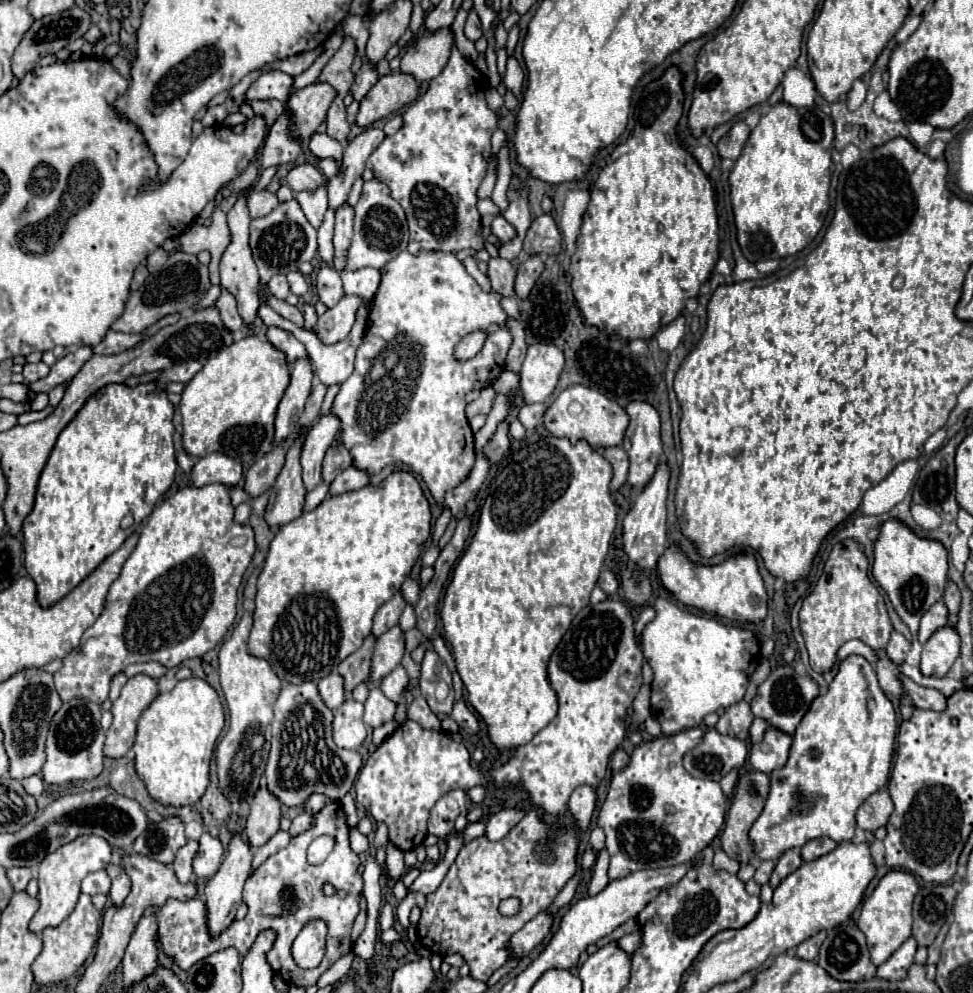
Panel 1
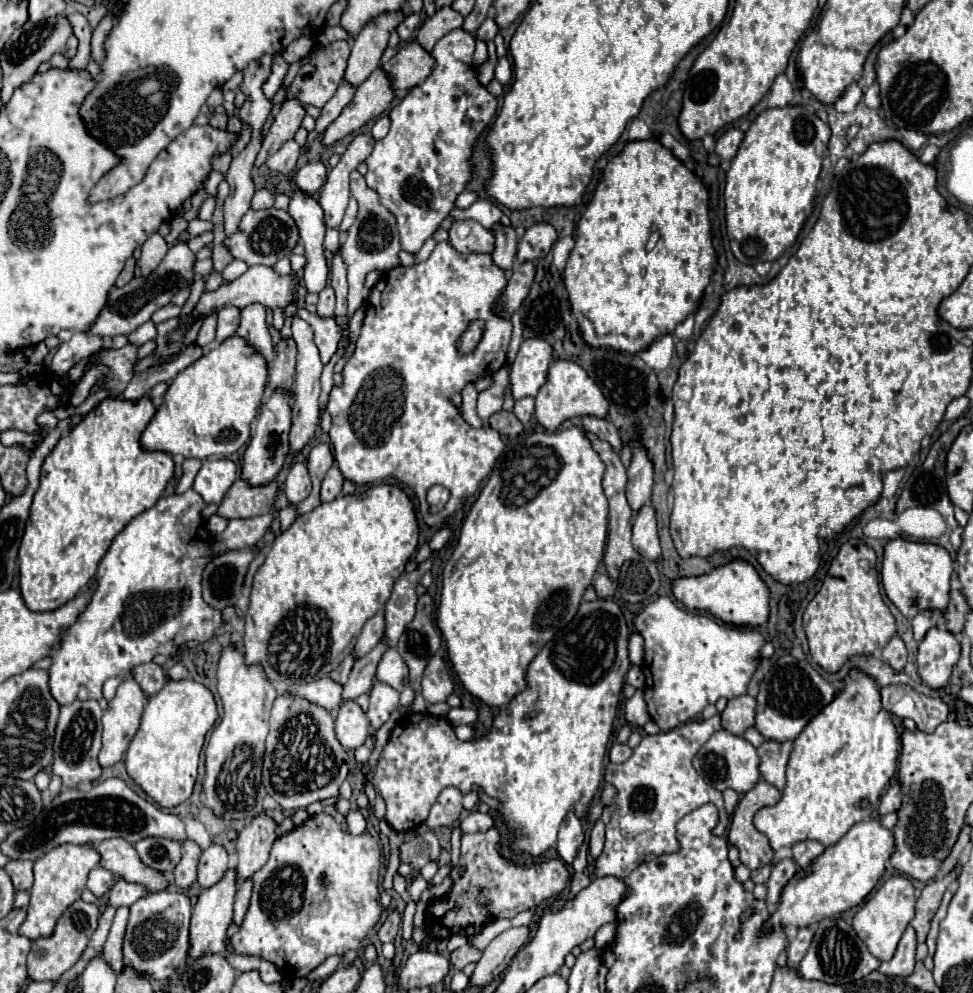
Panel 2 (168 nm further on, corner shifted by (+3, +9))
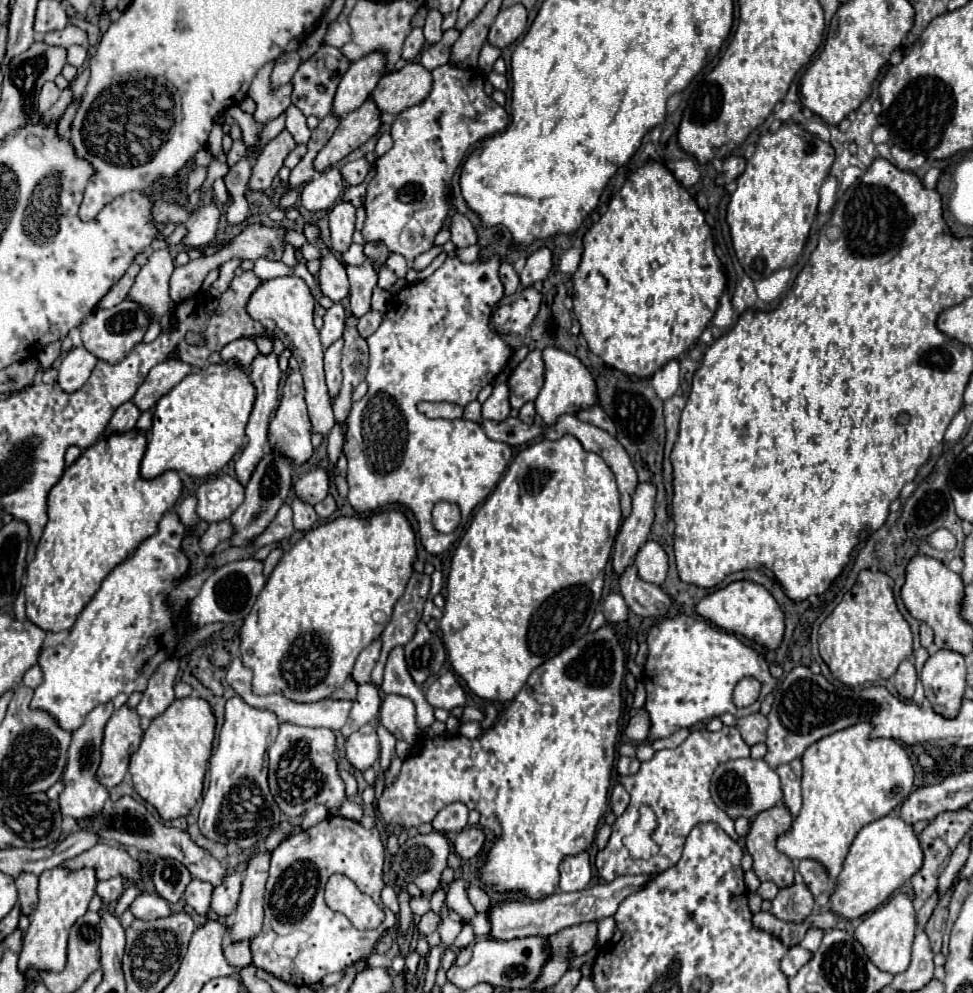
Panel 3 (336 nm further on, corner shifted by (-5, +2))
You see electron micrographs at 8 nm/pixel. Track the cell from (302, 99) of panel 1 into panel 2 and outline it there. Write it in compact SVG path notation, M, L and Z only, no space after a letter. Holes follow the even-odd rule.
M289 100L281 106L281 110L275 116L275 122L271 124L271 128L269 128L265 140L263 140L263 146L257 154L255 168L259 168L269 154L277 152L287 140L291 140L295 136L295 132L301 126L303 116L305 116L305 110L301 108L301 104L297 100Z

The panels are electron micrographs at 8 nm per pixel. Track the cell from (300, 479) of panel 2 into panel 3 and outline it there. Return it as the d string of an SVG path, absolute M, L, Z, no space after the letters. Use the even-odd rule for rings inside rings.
M295 497L291 501L291 509L295 513L293 521L295 521L295 529L297 531L309 531L317 523L317 513L313 511L311 503L301 503L301 499Z

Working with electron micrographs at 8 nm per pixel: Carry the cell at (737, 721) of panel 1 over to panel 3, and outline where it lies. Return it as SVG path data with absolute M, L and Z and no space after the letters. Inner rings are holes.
M753 713L753 715L737 719L735 727L741 733L743 741L751 747L755 743L765 741L765 735L767 735L767 717L763 717L761 713Z

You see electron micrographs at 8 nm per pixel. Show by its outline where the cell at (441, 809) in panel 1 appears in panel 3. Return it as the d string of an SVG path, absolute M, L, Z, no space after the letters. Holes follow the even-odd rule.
M451 803L437 813L431 825L435 831L441 833L457 833L467 827L467 817L469 817L469 809L463 803Z

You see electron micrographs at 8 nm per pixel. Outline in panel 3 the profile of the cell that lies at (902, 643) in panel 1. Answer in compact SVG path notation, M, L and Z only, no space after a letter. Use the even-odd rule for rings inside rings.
M903 659L895 677L893 677L893 683L901 695L901 699L911 699L913 697L913 691L915 691L915 683L917 683L917 673L915 673L915 667L913 667L913 661L911 659Z

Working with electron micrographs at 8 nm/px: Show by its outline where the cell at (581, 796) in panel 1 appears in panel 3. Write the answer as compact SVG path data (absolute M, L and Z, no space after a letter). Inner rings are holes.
M581 851L577 855L567 855L561 861L561 881L559 881L559 889L561 891L581 891L589 885L591 879L591 861L589 861L589 853Z

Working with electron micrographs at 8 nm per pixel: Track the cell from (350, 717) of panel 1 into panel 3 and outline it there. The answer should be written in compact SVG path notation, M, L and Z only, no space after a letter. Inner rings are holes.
M365 725L347 739L347 759L359 771L365 771L379 757L379 739L373 725Z

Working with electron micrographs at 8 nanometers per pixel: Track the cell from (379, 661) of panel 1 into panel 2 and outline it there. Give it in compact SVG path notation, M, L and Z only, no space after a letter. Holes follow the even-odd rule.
M379 642L367 656L355 662L349 682L343 686L343 700L357 700L361 694L367 694L375 680L377 664L385 652L385 642Z

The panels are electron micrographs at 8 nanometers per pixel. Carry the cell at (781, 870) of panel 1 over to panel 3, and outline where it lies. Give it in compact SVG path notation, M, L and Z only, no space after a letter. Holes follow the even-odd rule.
M793 883L791 887L779 889L773 899L771 913L783 921L803 921L813 909L813 895L805 883Z

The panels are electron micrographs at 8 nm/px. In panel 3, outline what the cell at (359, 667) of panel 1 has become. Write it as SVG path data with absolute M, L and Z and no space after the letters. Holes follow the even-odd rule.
M349 677L331 697L333 699L349 699L349 701L353 701L355 695L357 695L357 683L353 681L353 677Z

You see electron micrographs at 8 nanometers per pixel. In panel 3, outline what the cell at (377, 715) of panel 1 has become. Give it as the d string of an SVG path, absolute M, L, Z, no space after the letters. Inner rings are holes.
M385 695L379 719L387 731L391 731L397 739L407 741L409 745L417 743L417 739L421 737L421 731L415 725L415 707L409 697Z

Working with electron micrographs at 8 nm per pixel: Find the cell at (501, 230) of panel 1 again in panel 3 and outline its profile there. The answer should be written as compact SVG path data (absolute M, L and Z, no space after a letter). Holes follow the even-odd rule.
M501 263L499 277L501 277L503 285L505 285L505 293L507 295L511 295L511 293L517 291L517 287L519 287L519 275L517 275L517 271L515 271L515 267L511 263Z

